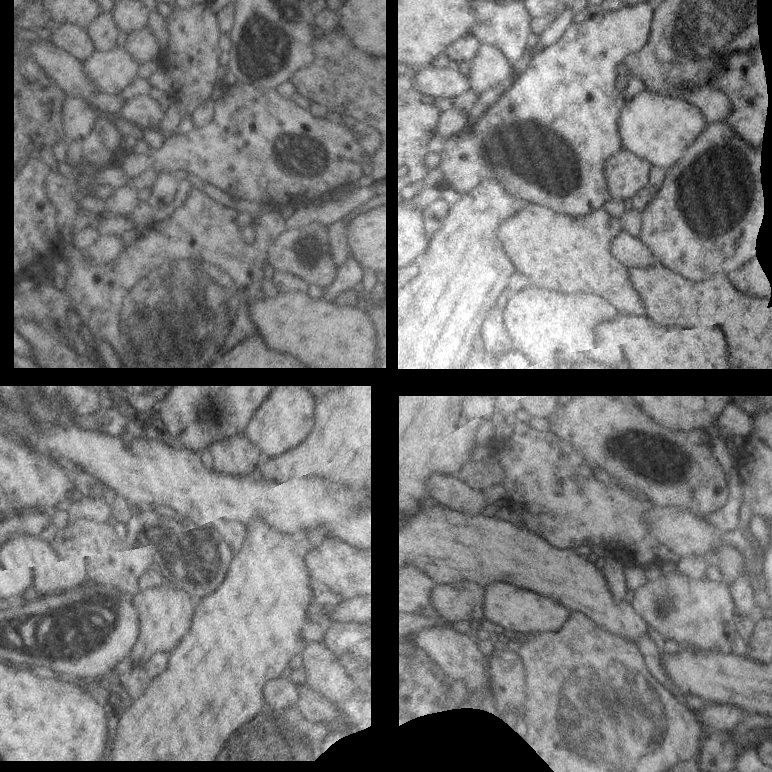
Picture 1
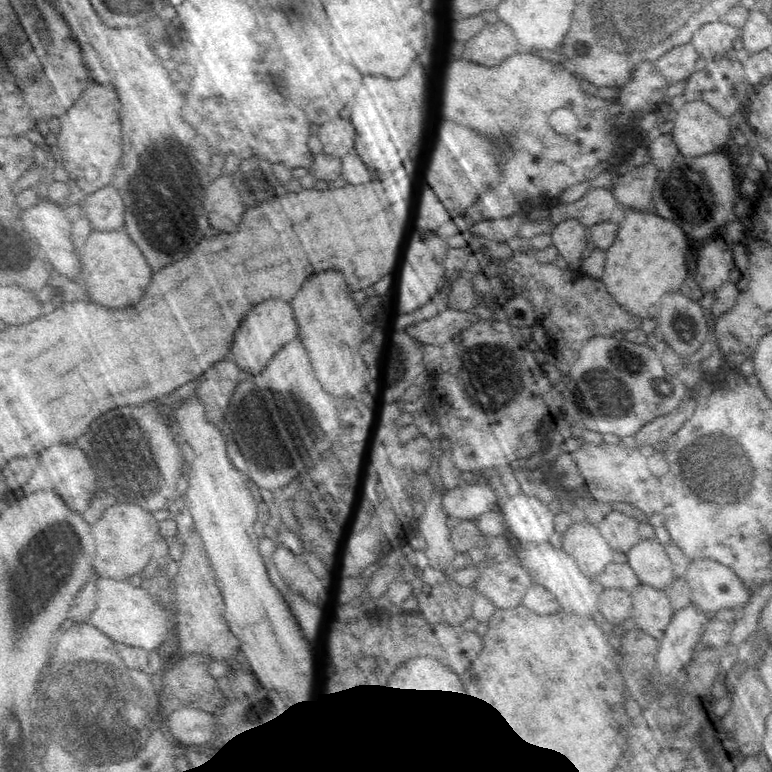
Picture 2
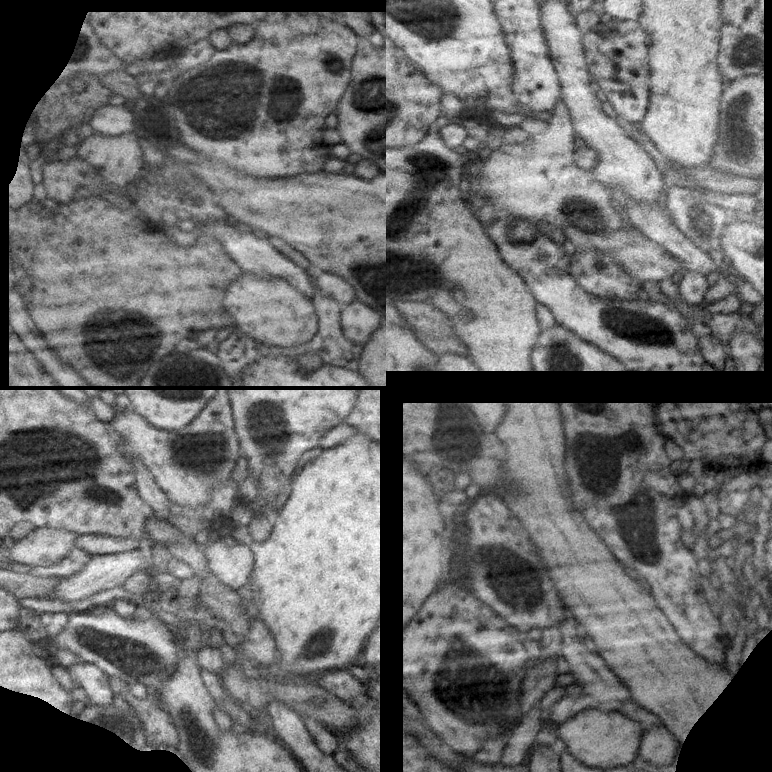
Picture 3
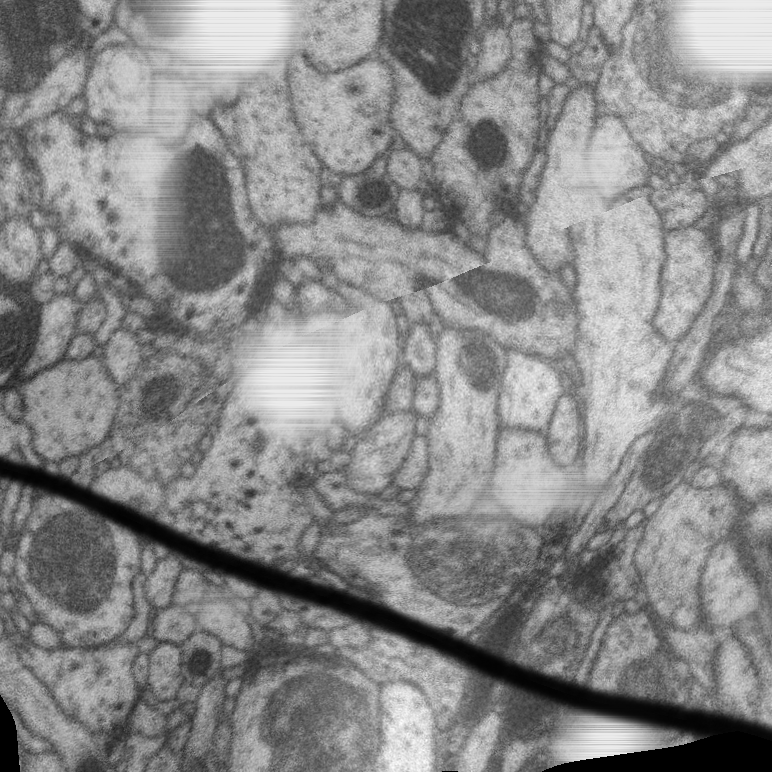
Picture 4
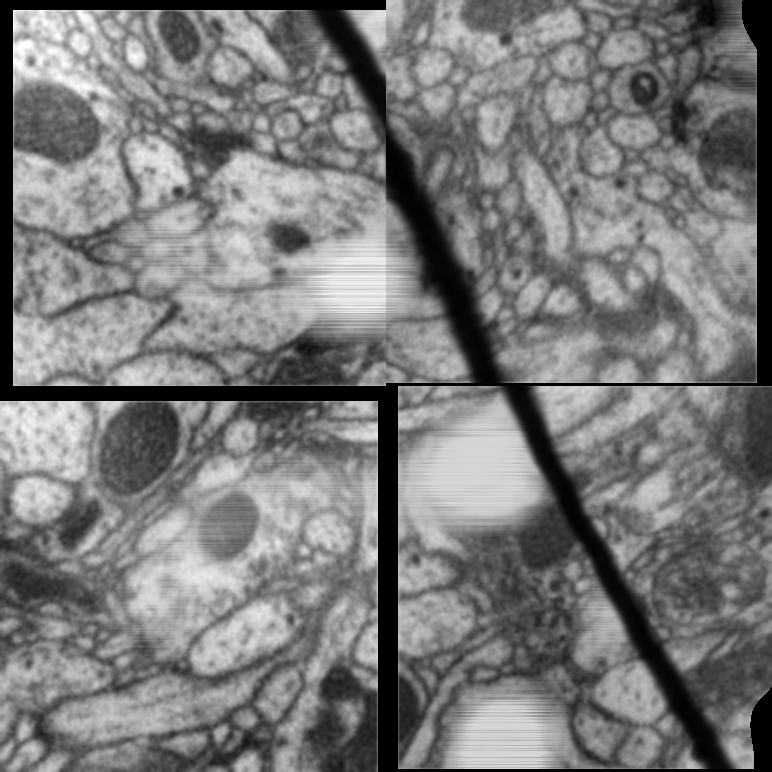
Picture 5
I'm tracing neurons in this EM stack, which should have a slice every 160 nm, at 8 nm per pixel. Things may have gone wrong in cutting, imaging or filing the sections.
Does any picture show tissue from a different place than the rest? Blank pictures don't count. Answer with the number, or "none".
3

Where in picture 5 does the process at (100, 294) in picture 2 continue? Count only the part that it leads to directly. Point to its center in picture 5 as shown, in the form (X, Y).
(441, 621)

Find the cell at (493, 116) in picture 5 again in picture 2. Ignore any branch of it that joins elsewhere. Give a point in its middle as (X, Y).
(653, 565)

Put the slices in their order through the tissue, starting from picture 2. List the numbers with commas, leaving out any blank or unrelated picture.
2, 1, 4, 5

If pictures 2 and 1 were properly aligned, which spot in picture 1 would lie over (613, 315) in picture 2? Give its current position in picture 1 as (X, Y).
(361, 46)

